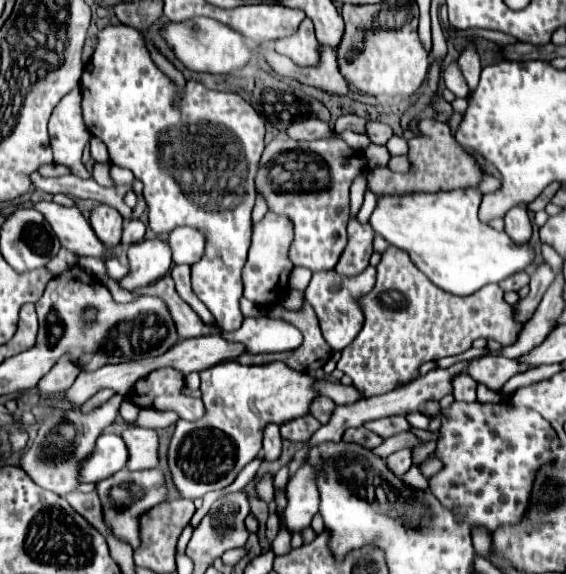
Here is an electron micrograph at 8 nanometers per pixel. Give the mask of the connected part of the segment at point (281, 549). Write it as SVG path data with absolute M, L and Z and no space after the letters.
M279 529L279 535L277 535L277 541L275 541L275 555L287 555L291 551L291 545L289 545L289 539L287 533L283 533L283 529Z

